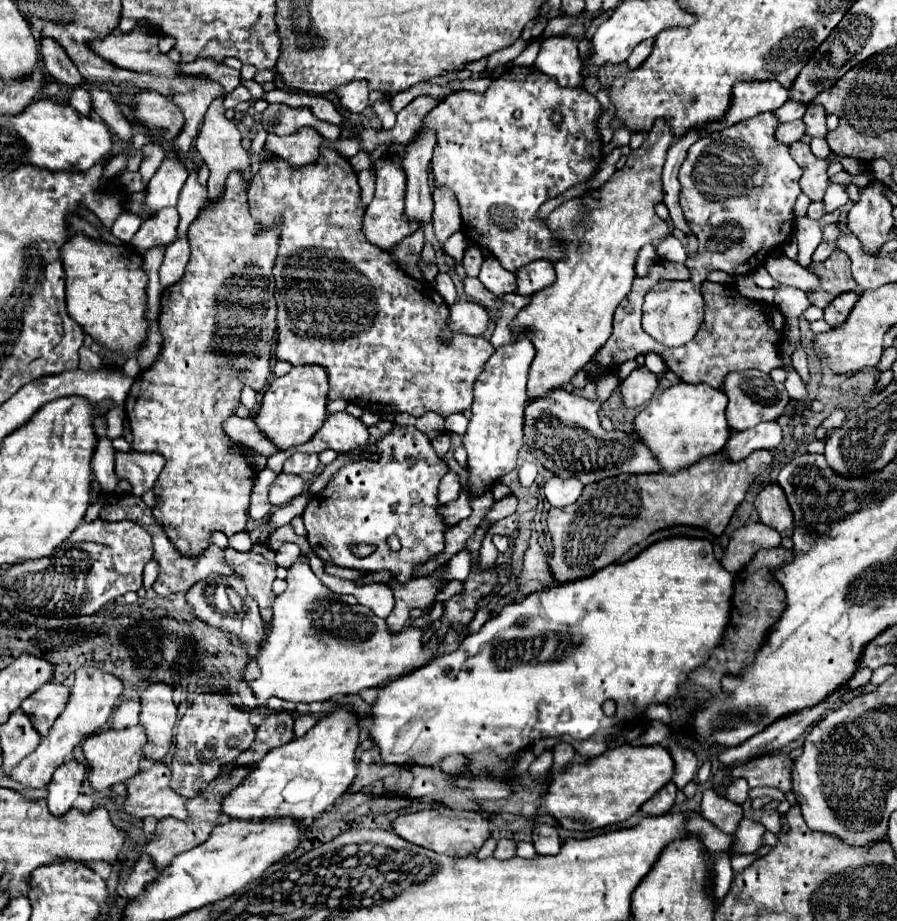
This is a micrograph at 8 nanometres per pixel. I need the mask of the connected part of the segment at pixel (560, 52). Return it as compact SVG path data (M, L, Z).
M569 35L545 39L535 59L535 67L553 77L561 87L585 89L585 79L581 73L583 61L577 51L577 39Z

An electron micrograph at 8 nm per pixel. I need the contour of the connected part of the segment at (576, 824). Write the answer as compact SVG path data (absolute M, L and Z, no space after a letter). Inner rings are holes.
M619 745L593 761L555 761L553 779L539 813L553 815L563 827L587 831L629 819L647 799L661 791L675 773L675 761L661 745Z

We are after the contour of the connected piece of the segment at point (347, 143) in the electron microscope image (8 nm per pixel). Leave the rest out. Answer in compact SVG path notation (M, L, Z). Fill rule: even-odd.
M351 137L351 139L341 141L339 143L339 151L341 151L341 155L347 155L351 159L353 155L357 155L361 151L361 139L359 137Z

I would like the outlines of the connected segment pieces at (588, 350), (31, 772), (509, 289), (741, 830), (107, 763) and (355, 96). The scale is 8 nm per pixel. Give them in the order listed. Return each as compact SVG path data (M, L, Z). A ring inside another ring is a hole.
M657 119L651 131L645 133L643 145L629 153L625 167L615 171L601 187L599 201L595 201L589 193L583 199L563 203L547 217L547 225L563 241L567 255L565 259L553 263L557 271L555 283L535 293L531 303L523 307L511 323L513 331L519 331L519 327L533 331L531 341L537 355L531 365L529 399L545 395L551 387L567 385L573 375L593 359L611 335L617 305L631 291L639 249L647 243L657 245L669 235L669 225L655 213L655 205L663 201L661 169L673 141L675 135L671 133L669 123L665 119ZM583 205L593 209L591 221L587 219L585 229L585 223L575 223Z
M81 667L75 671L75 685L71 689L69 701L65 711L57 717L55 725L51 727L49 735L41 739L41 745L29 753L13 771L11 777L25 783L27 787L43 787L51 781L53 771L71 757L75 745L81 743L83 737L87 737L87 733L97 733L109 719L109 715L113 713L113 707L119 705L123 695L123 683L121 679L117 679L115 675L109 675L97 667Z
M485 259L485 261L483 261L481 273L479 273L479 281L481 281L489 291L493 291L495 295L513 293L513 291L517 289L515 273L503 269L497 259Z
M743 819L737 825L737 831L733 833L733 847L727 853L733 855L753 855L763 847L763 835L767 833L761 823L753 820Z
M141 725L127 727L121 731L109 729L105 733L87 737L83 743L83 753L85 753L85 759L91 767L91 771L89 771L91 785L97 791L103 791L115 783L127 781L131 775L135 775L139 771L139 759L143 757L143 743L147 743L147 737L145 737L145 731Z
M369 81L347 83L337 89L341 105L353 113L361 113L369 105Z

